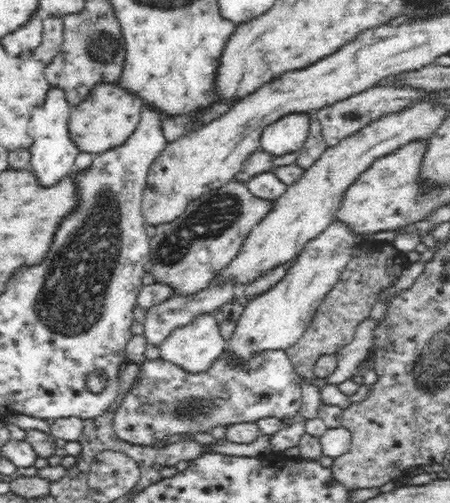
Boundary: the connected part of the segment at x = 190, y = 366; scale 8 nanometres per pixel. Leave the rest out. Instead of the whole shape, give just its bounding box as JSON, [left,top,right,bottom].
[159,313,227,373]

